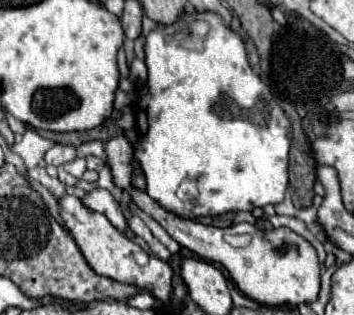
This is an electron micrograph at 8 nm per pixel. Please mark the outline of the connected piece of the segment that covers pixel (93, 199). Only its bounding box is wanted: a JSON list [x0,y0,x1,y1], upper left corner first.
[82,189,126,231]

